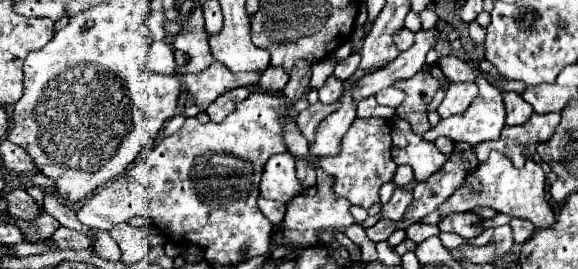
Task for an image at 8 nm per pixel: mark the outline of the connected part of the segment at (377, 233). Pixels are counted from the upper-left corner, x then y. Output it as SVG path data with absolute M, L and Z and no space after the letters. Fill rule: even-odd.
M379 220L375 226L367 228L367 236L369 236L373 242L381 242L381 240L387 240L393 230L395 230L395 228L385 228L385 220Z

